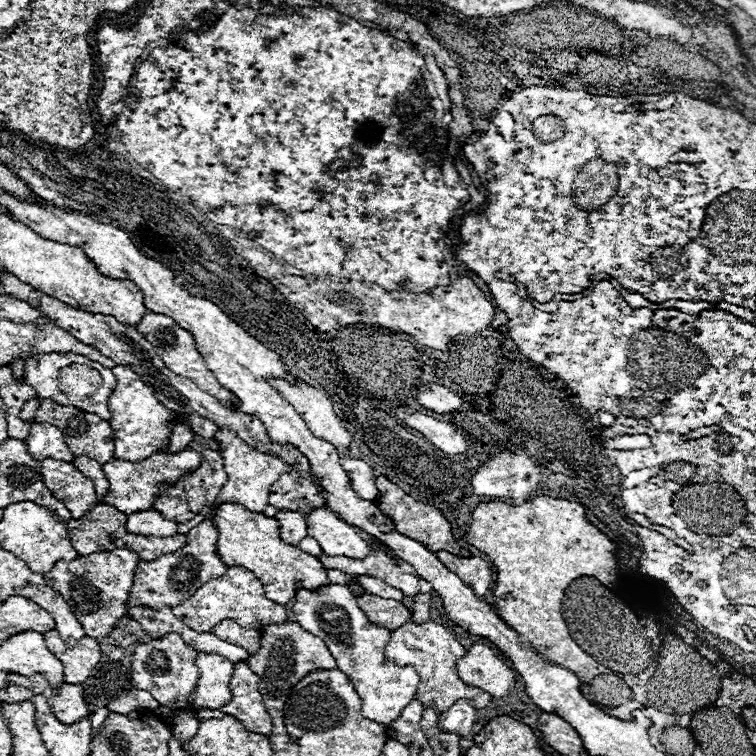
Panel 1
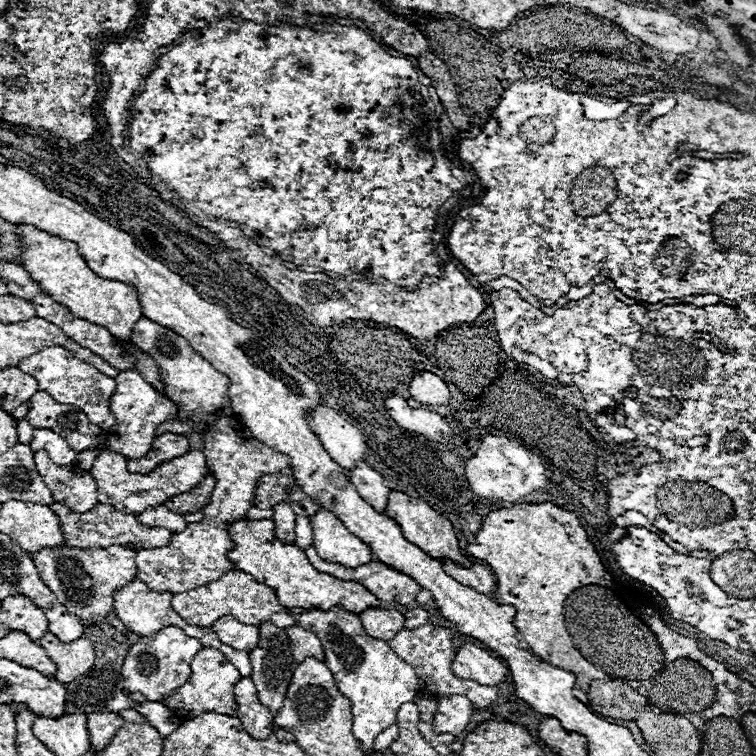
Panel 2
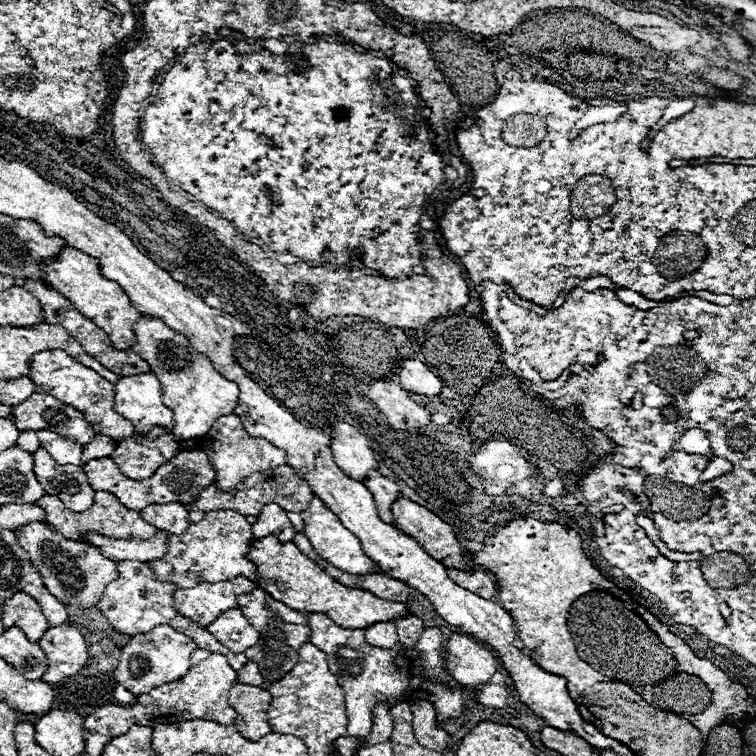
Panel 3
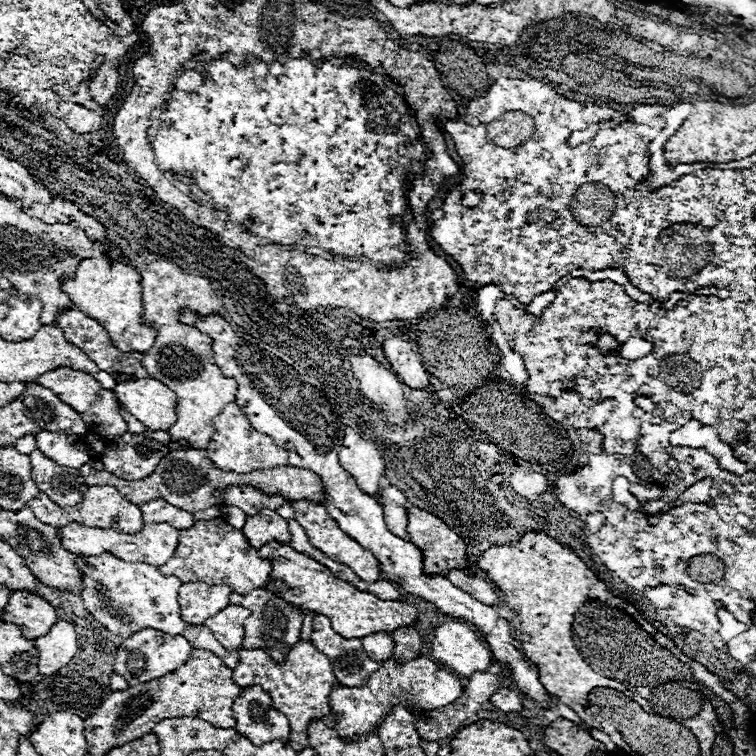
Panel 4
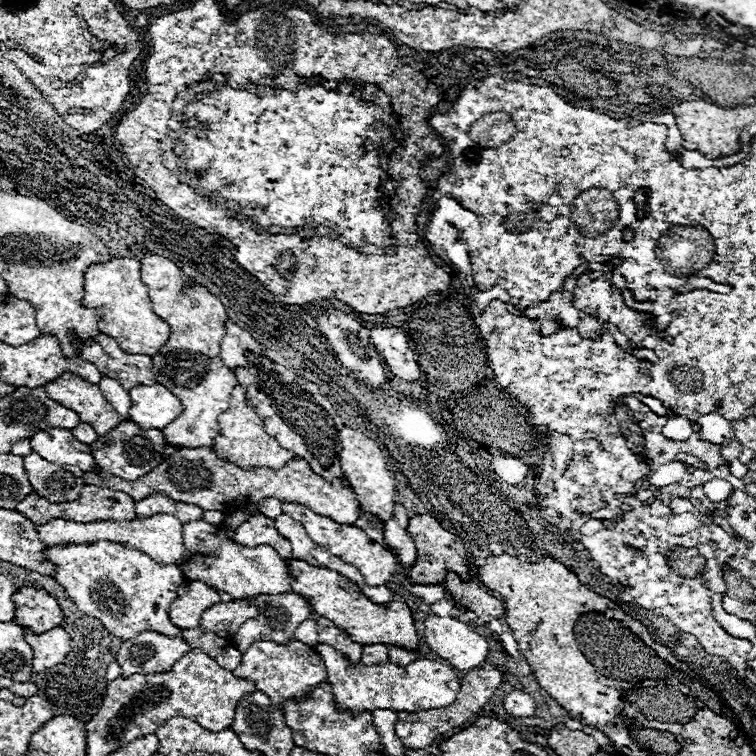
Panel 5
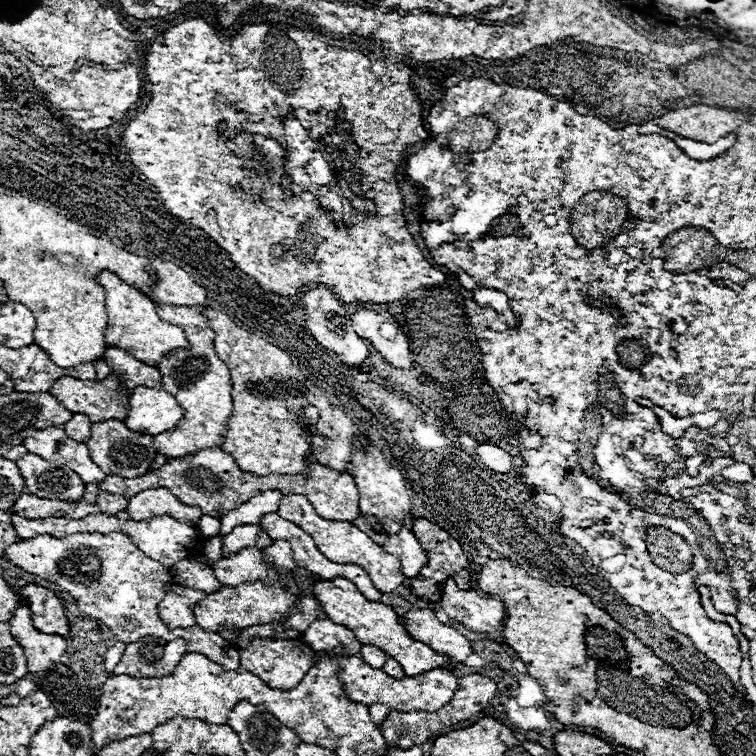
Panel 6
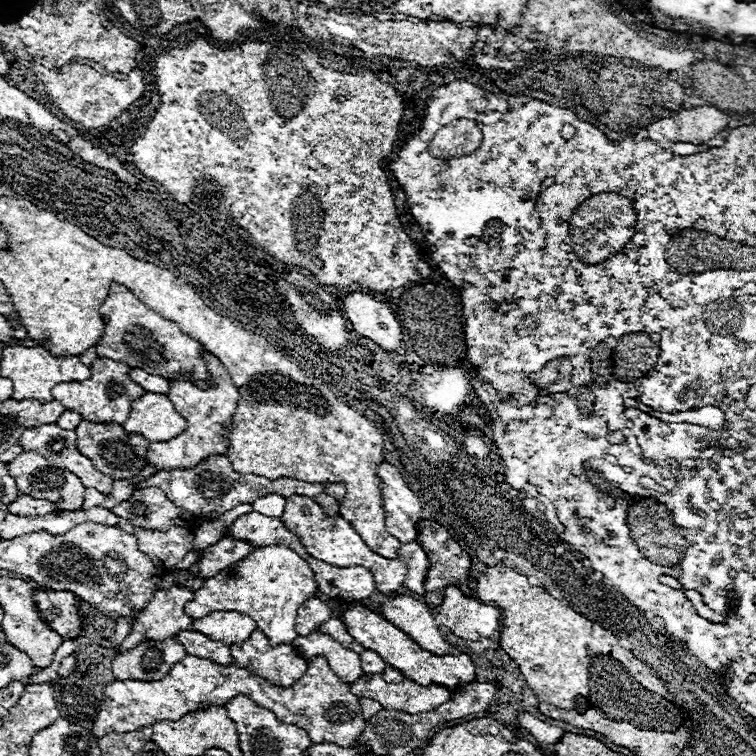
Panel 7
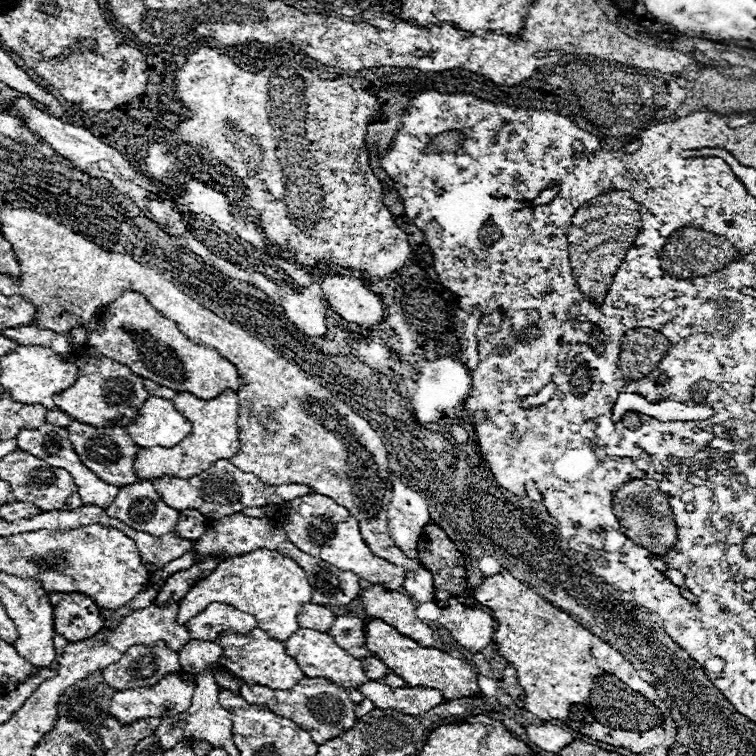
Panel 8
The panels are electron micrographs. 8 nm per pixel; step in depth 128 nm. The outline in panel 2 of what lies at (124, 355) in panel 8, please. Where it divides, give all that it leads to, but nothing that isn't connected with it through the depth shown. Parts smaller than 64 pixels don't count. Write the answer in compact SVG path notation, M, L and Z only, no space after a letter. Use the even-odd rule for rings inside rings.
M16 224L16 234L20 234L18 244L22 248L22 266L24 270L28 270L28 274L32 274L34 282L40 282L44 294L52 294L52 298L64 302L64 306L68 306L68 310L72 310L76 318L84 318L92 324L104 326L112 336L120 340L130 338L134 324L142 318L136 288L118 280L98 278L80 256L78 246L68 240L50 236L30 224Z

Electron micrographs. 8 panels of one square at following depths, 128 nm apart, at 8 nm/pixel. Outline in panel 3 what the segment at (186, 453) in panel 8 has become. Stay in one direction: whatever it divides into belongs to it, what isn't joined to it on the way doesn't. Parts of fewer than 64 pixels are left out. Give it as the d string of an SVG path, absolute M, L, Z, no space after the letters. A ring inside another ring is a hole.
M140 316L140 320L134 324L134 334L136 342L132 344L132 350L136 350L136 354L140 354L140 358L150 364L150 370L156 374L156 378L160 378L164 404L174 412L172 434L176 440L204 436L216 418L234 410L238 400L236 382L226 380L220 372L216 372L212 362L204 354L196 352L184 334L170 330L158 318L146 316Z

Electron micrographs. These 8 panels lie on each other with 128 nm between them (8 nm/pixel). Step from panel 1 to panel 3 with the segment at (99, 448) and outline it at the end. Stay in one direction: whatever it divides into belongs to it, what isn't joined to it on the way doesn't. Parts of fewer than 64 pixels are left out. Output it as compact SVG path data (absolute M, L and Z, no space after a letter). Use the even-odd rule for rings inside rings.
M34 392L24 404L14 406L14 424L18 430L56 430L56 434L80 446L92 442L96 436L92 424L84 420L84 414L40 392Z

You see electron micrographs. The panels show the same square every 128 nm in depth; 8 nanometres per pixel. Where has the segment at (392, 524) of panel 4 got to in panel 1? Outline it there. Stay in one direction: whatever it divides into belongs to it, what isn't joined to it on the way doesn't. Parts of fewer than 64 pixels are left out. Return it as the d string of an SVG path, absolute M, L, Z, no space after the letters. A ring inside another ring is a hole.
M344 458L344 470L350 478L352 490L356 490L356 494L360 494L360 498L368 498L374 500L378 498L378 490L374 484L374 470L360 458Z

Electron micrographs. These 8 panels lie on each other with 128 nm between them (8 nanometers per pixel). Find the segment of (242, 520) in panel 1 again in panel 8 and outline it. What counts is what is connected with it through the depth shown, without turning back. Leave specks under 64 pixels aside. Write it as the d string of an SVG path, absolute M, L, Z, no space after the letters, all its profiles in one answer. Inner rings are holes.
M368 620L366 622L364 640L370 646L368 650L372 654L376 654L394 672L394 674L388 674L386 678L382 678L382 682L392 686L392 688L404 688L406 684L408 686L436 688L442 692L444 700L456 700L460 696L470 696L470 694L480 692L480 688L476 684L476 672L470 666L470 662L466 662L462 658L454 658L448 652L440 652L438 648L422 648L418 642L400 634L396 628L388 626L382 620Z

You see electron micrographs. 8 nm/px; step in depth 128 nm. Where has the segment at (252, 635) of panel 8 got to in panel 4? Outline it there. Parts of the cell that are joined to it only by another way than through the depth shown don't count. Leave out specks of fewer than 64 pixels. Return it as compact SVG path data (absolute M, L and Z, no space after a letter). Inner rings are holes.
M300 640L286 656L284 664L274 664L270 656L262 650L240 650L240 662L234 668L234 682L238 686L264 686L272 696L272 706L282 712L290 722L288 740L296 750L308 748L308 726L314 720L324 720L326 726L336 728L336 714L330 708L330 692L338 686L328 658L318 652L310 642Z

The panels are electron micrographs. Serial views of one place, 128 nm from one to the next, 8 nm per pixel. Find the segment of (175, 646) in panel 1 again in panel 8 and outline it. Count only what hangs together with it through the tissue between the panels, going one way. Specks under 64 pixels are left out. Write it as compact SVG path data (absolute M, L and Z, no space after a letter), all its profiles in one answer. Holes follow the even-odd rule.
M166 642L156 646L132 646L118 662L104 668L104 680L114 690L126 690L136 686L154 686L166 674L180 672L178 652L168 648Z

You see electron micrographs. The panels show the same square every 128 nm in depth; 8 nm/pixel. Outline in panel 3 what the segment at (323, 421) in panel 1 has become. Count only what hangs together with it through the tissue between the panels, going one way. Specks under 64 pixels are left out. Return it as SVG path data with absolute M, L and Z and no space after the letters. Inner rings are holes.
M338 420L334 424L334 434L330 440L334 462L348 474L350 478L364 480L368 476L368 470L376 470L374 452L368 446L368 440L364 434L360 434L354 426L346 424L344 420Z

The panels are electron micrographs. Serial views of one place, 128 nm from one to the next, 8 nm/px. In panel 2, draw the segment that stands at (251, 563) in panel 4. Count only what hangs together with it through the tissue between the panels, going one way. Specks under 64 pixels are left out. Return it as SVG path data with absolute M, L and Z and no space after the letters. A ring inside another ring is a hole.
M232 416L212 422L204 432L204 444L206 464L216 474L216 488L210 504L202 510L204 518L188 524L184 532L174 534L170 546L136 552L138 578L150 586L150 590L160 590L160 594L192 590L192 586L204 586L204 582L212 582L212 578L220 578L220 574L234 570L234 564L226 558L226 552L232 548L232 540L226 530L228 522L244 518L244 514L252 508L256 484L264 474L276 474L290 466L290 458L286 454L258 442L246 426Z

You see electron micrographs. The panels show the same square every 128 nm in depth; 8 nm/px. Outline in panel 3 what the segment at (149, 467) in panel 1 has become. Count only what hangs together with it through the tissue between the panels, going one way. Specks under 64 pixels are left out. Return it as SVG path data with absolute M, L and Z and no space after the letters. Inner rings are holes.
M200 450L178 452L170 462L162 464L150 478L144 478L144 480L126 478L116 468L116 464L110 460L110 456L90 460L82 468L84 468L86 476L88 476L88 482L94 486L94 490L110 492L110 494L114 494L118 498L118 502L122 506L128 506L130 510L138 510L138 512L144 506L152 504L152 502L180 502L180 504L192 502L192 498L196 498L200 494L200 490L214 484L214 480L216 480L216 472L212 470L212 464L210 464L208 456L204 452L200 452Z

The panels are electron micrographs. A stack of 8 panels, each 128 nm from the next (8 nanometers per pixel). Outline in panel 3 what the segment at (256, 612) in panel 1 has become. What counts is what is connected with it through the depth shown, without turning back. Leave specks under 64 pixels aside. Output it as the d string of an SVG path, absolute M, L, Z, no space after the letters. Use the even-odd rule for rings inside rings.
M244 576L216 584L202 582L194 588L178 588L174 594L174 606L180 610L180 614L206 628L224 610L238 608L238 596L248 594L254 588L258 588L258 582L252 582ZM270 594L266 596L266 606L268 606L272 612L276 612L276 614L278 614L284 622L288 622L288 624L306 624L306 622L308 622L306 616L302 616L300 612L296 612L296 610L292 610L292 608L288 608L286 604L274 600Z

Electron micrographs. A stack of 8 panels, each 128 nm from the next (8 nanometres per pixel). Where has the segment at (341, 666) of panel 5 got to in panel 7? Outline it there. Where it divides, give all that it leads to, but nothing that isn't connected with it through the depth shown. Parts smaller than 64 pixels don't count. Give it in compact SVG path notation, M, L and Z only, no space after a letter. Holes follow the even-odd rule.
M362 674L356 682L348 684L352 694L356 694L358 698L372 698L376 702L380 702L384 708L392 708L392 710L402 710L406 714L422 714L422 712L430 712L434 708L438 708L440 704L450 700L450 690L444 686L420 686L412 680L404 680L400 684L390 684L386 682L380 674Z

